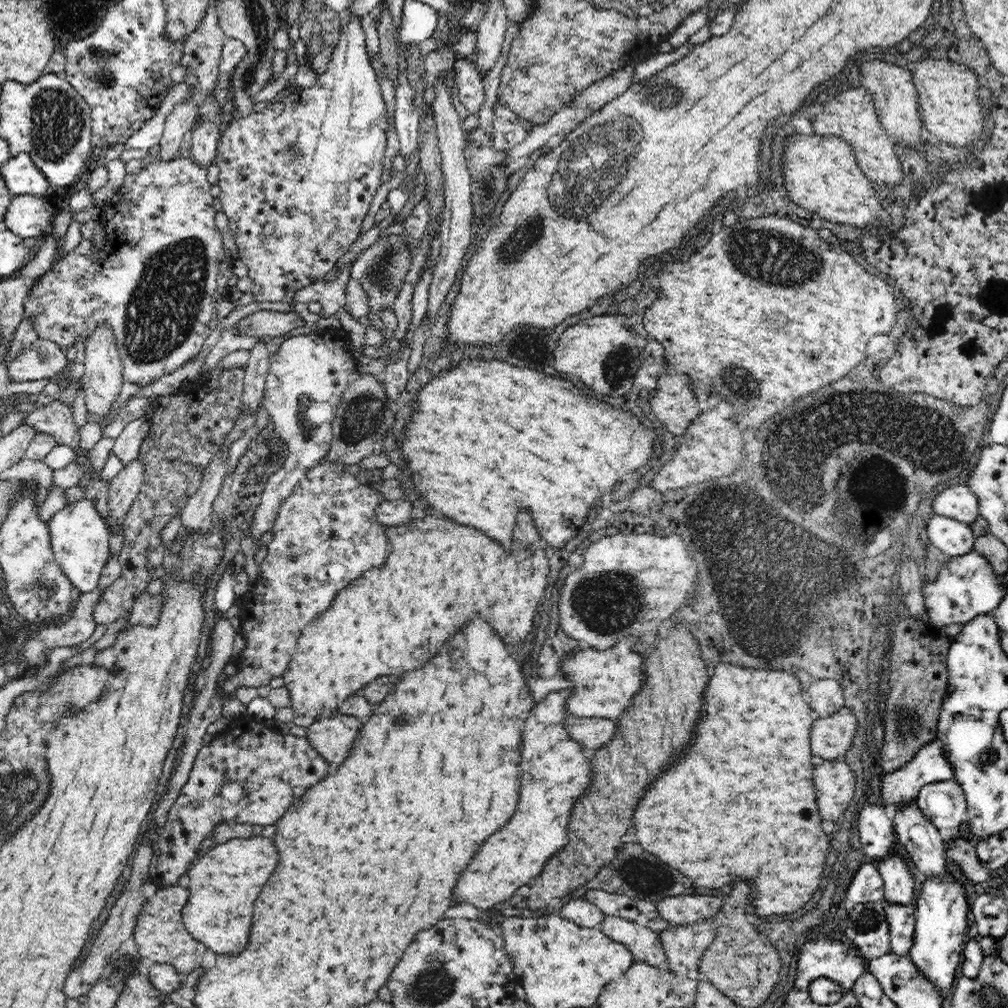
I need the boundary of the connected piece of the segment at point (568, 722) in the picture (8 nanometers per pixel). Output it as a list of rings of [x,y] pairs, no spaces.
[[[570,714],[564,718],[564,727],[582,748],[598,750],[616,734],[616,721],[598,717],[578,718]]]

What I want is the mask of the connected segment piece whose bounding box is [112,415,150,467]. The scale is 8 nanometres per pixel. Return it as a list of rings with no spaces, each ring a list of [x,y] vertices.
[[[145,415],[129,422],[116,438],[112,451],[116,453],[118,460],[122,461],[122,467],[138,457],[138,450],[149,430],[149,417]]]

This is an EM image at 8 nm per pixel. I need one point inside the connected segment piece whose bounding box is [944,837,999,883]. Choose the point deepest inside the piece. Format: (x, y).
(961, 853)

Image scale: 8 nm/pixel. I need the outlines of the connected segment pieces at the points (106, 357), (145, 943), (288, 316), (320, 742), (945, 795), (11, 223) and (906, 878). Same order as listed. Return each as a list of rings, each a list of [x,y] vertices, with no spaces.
[[[98,326],[92,338],[85,346],[84,374],[82,376],[85,403],[90,414],[103,418],[108,414],[110,405],[120,394],[123,383],[123,366],[116,346],[116,337],[105,326]]]
[[[179,885],[158,889],[152,897],[141,903],[141,910],[133,920],[133,936],[140,956],[154,963],[172,965],[181,974],[200,967],[207,949],[181,924],[181,910],[184,902],[188,902],[188,894],[189,890]]]
[[[294,310],[289,313],[276,311],[255,311],[242,318],[233,327],[234,333],[246,336],[282,336],[294,328],[305,326],[304,321]]]
[[[334,714],[314,721],[307,728],[306,739],[317,756],[324,757],[333,766],[340,766],[362,726],[354,716]]]
[[[954,780],[936,781],[922,786],[916,803],[937,829],[950,828],[956,831],[964,820],[964,792]]]
[[[16,195],[8,206],[2,226],[22,238],[41,239],[52,228],[53,214],[42,196]]]
[[[901,850],[884,855],[875,864],[884,883],[885,900],[902,906],[912,905],[916,896],[916,884],[912,878],[916,872]]]

